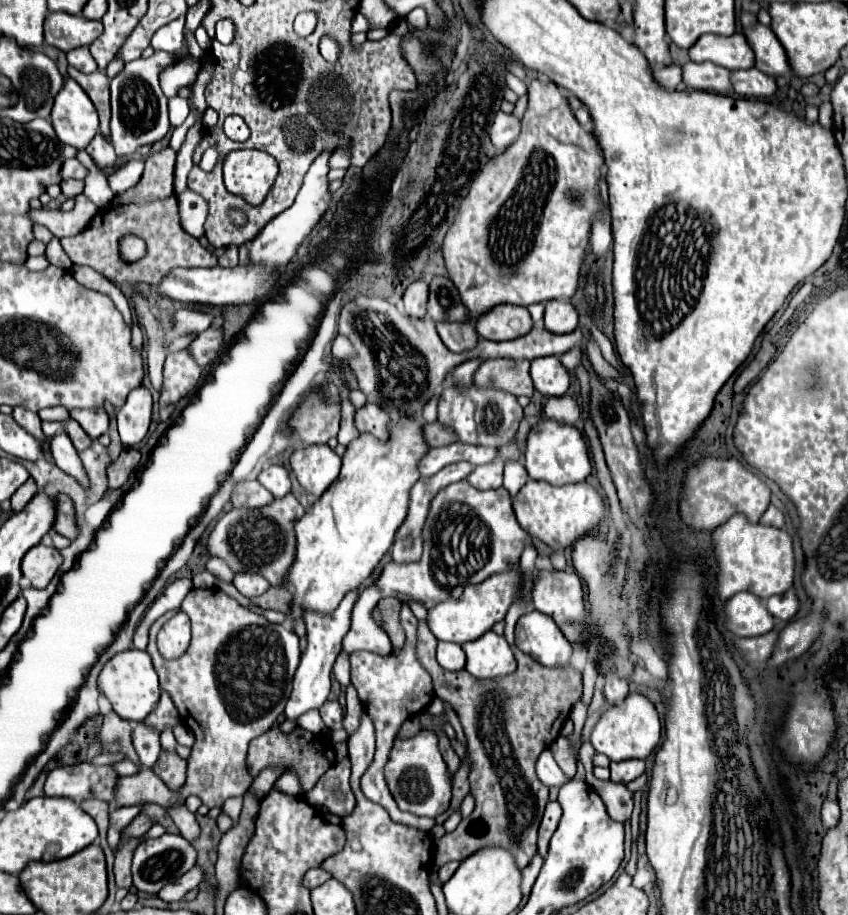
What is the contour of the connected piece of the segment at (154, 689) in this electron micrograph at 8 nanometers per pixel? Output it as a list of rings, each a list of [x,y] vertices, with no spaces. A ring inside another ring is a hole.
[[[125,650],[115,654],[105,668],[99,674],[97,686],[101,690],[103,696],[107,696],[107,700],[111,702],[113,710],[123,718],[123,720],[145,720],[145,716],[155,708],[157,700],[159,700],[159,680],[157,680],[157,672],[153,668],[151,656],[143,650]]]

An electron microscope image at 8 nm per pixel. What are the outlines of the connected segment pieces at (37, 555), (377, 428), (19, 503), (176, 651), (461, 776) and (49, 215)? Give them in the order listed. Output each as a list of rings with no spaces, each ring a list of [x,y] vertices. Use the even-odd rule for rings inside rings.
[[[37,544],[25,554],[25,560],[21,562],[21,572],[33,588],[41,590],[49,584],[59,566],[61,566],[61,554],[53,546]]]
[[[367,402],[355,412],[355,426],[359,432],[371,432],[379,440],[385,440],[389,434],[389,414],[379,404]]]
[[[29,478],[13,496],[11,496],[11,508],[13,508],[13,512],[19,512],[19,510],[23,510],[25,508],[25,504],[31,500],[31,496],[37,492],[39,488],[37,488],[37,484],[35,484],[35,480],[33,478]]]
[[[177,612],[165,626],[159,630],[157,646],[163,658],[179,658],[187,648],[191,640],[191,624],[188,616],[183,612]]]
[[[461,758],[461,766],[459,766],[459,770],[453,774],[453,802],[451,802],[451,806],[457,804],[457,808],[459,808],[463,796],[469,794],[467,774],[469,774],[469,770],[467,770],[467,760]]]
[[[83,194],[75,198],[75,208],[71,212],[61,210],[31,210],[31,220],[47,226],[53,236],[65,238],[65,236],[77,236],[89,220],[97,214],[97,206]]]

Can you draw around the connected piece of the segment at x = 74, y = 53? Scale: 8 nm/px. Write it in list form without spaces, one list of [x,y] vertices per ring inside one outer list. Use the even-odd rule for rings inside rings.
[[[81,46],[81,48],[71,50],[67,54],[67,60],[69,60],[71,66],[75,66],[81,72],[87,72],[89,74],[89,72],[95,72],[97,70],[97,62],[93,60],[93,56],[91,56],[91,52],[89,52],[87,46]]]

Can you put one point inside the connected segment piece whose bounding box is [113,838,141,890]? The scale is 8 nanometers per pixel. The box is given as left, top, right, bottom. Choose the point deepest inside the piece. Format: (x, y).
(124, 853)

